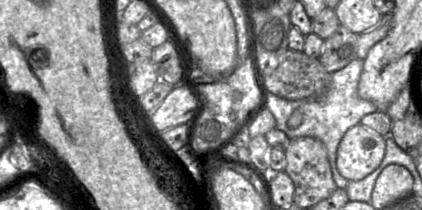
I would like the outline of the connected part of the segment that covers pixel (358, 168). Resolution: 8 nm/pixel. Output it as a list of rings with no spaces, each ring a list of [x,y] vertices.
[[[357,124],[340,141],[336,154],[338,171],[348,181],[362,180],[378,168],[385,150],[384,136]]]

